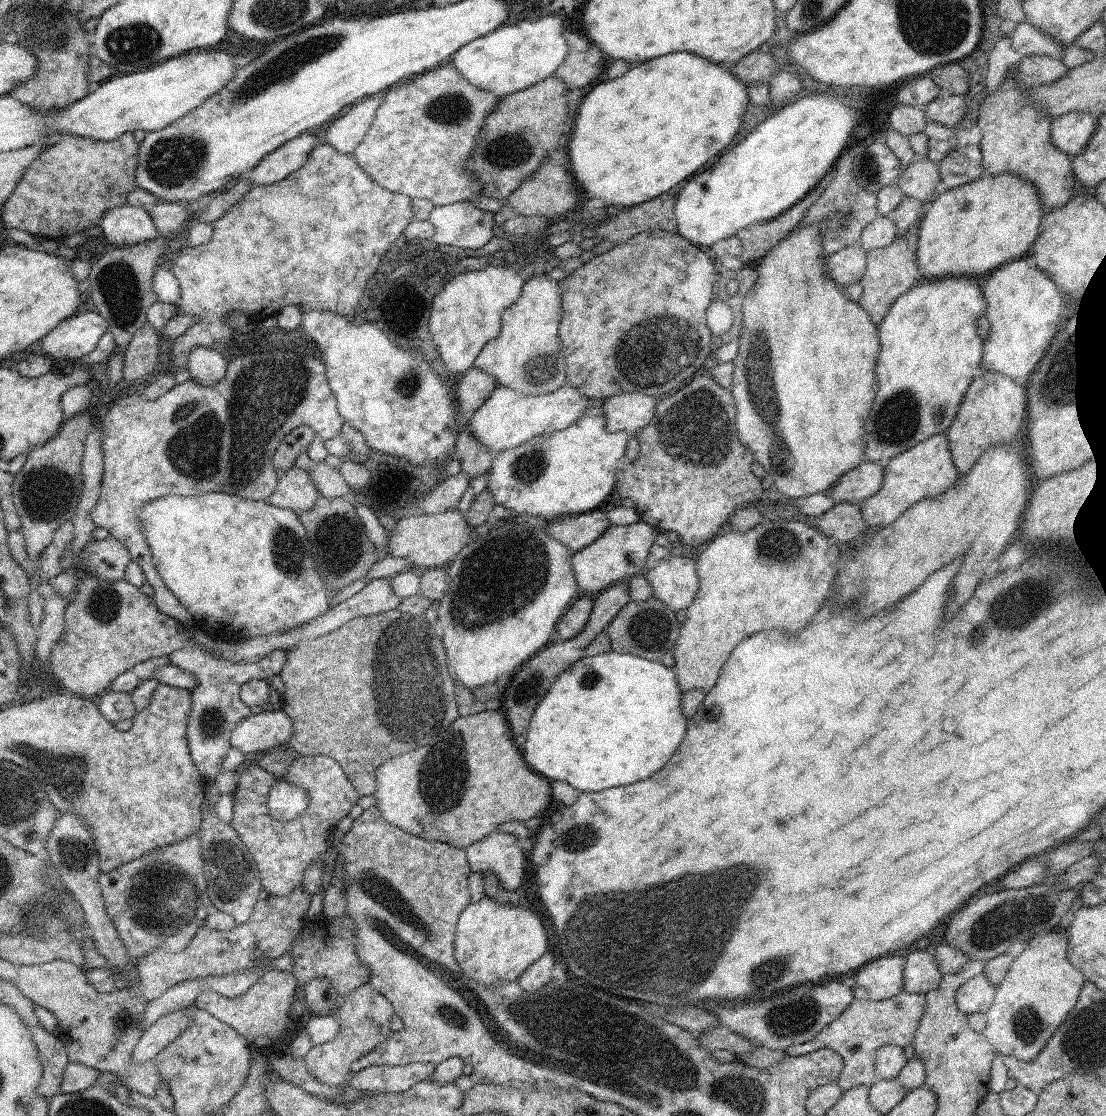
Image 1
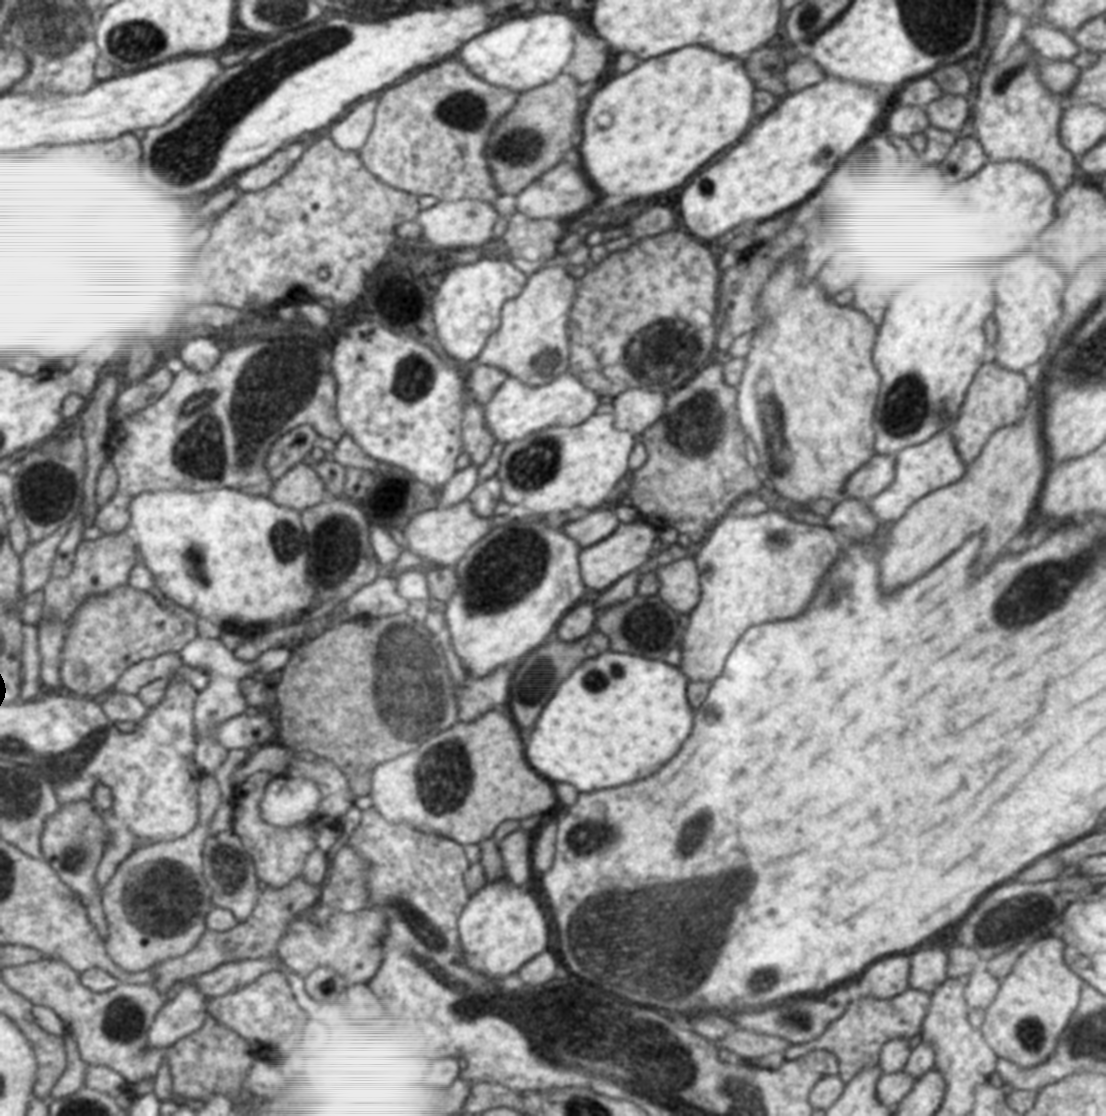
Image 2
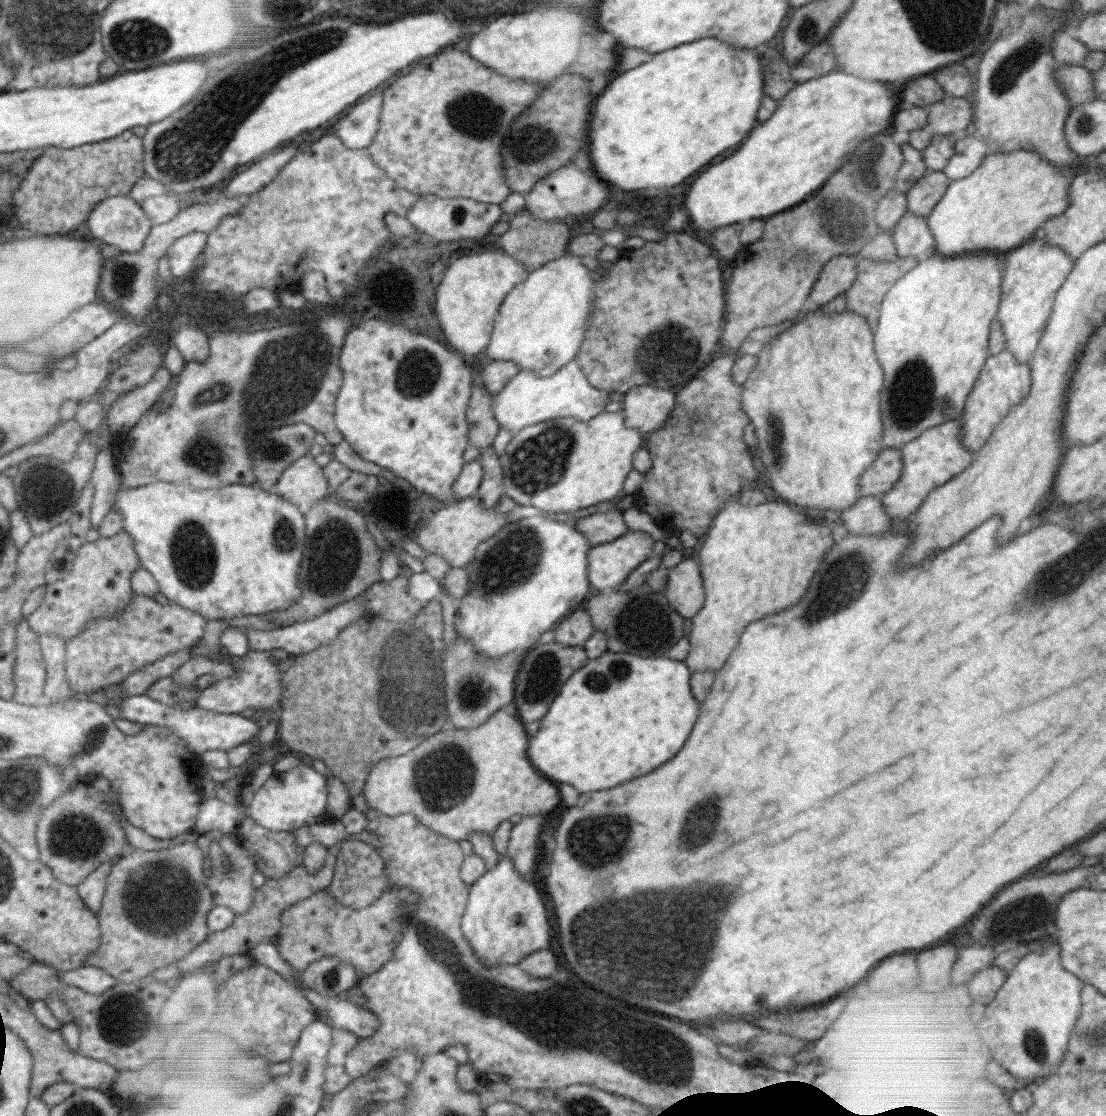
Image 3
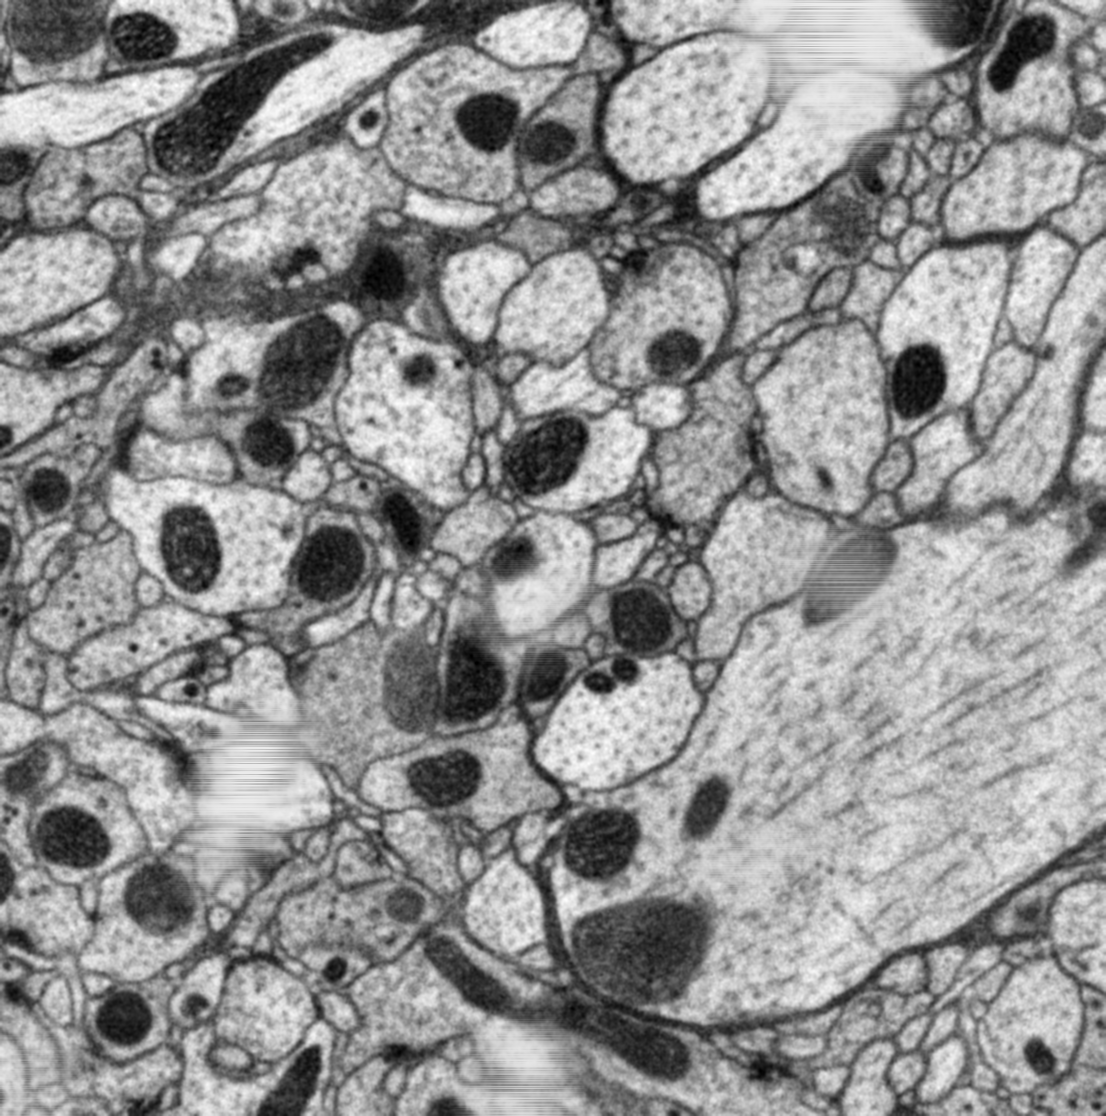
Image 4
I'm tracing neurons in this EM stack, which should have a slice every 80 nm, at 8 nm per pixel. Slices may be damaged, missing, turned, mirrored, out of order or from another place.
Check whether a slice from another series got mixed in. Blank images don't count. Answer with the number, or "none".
none

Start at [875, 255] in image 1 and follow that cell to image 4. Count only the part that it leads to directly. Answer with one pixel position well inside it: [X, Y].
[871, 286]

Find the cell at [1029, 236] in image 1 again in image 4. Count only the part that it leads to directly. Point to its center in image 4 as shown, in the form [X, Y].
[1019, 181]

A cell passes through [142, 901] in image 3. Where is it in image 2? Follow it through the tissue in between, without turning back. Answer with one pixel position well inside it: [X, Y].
[156, 904]

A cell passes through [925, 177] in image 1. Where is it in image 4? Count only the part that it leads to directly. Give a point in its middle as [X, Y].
[926, 204]

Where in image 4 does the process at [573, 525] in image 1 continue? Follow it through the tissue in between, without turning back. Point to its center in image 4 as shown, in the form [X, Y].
[610, 528]

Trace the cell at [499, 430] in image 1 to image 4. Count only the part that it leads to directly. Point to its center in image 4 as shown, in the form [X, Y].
[541, 390]

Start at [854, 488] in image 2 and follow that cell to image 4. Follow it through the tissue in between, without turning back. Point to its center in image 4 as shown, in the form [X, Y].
[896, 467]

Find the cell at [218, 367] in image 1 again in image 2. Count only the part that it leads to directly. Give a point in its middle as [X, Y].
[203, 354]

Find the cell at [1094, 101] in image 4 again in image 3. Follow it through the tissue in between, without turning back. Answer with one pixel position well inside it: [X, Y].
[1078, 82]

